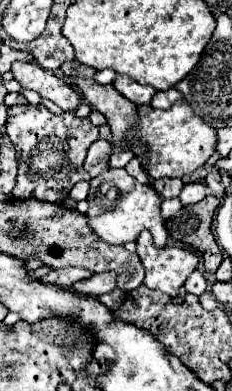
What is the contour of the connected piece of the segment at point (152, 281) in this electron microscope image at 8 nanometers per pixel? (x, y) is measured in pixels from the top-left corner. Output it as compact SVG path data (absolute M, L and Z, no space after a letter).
M149 231L137 237L137 255L145 267L145 285L171 297L177 295L185 279L197 269L199 257L185 247L155 247Z

